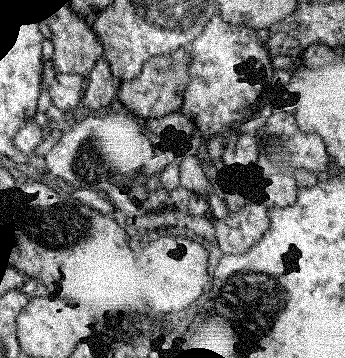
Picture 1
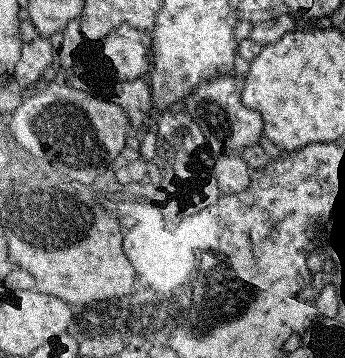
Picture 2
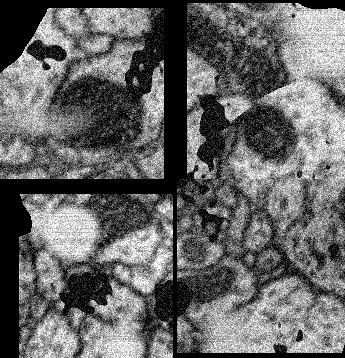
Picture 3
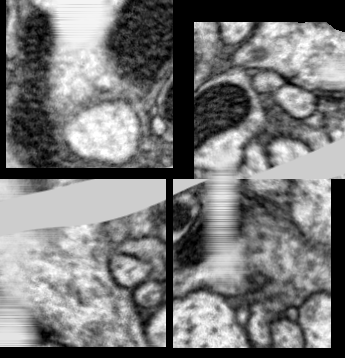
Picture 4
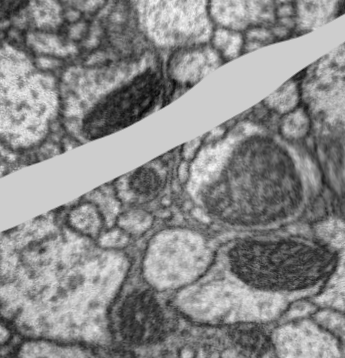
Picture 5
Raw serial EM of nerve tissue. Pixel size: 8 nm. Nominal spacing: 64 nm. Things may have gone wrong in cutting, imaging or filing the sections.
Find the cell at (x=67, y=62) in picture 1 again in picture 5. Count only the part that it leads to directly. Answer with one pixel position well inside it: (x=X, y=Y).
(x=238, y=0)

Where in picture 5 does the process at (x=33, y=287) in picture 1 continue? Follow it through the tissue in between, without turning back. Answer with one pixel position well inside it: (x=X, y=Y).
(x=302, y=309)

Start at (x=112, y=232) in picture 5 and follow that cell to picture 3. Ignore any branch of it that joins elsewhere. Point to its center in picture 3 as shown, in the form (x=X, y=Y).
(x=227, y=195)

